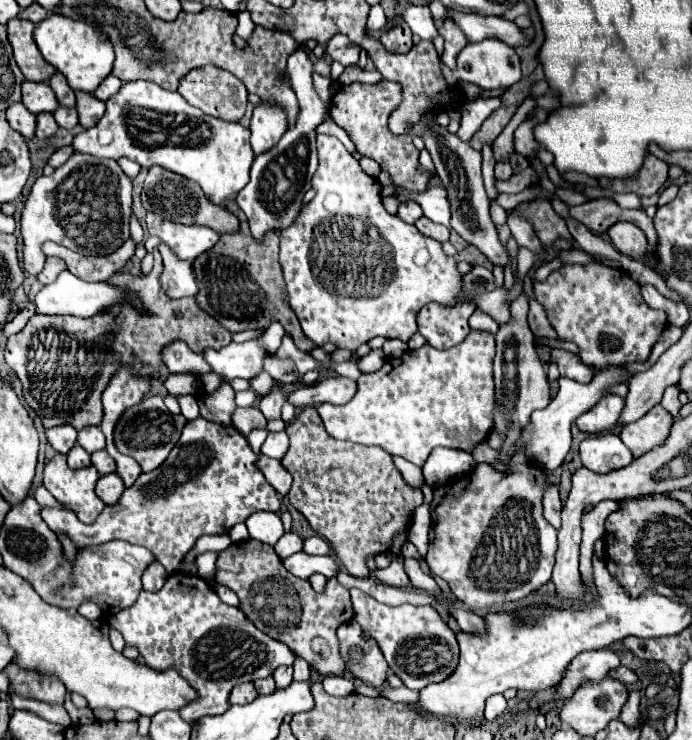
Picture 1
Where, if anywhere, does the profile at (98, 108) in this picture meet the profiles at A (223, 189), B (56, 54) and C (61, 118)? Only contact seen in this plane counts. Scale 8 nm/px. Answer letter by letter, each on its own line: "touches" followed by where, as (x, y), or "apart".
A: touches (99, 119)
B: touches (84, 91)
C: touches (77, 114)

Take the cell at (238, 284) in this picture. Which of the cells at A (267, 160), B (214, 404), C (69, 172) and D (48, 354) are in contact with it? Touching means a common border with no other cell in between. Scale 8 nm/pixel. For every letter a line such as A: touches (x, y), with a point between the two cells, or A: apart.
A: touches (248, 224)
B: apart
C: apart
D: touches (213, 316)

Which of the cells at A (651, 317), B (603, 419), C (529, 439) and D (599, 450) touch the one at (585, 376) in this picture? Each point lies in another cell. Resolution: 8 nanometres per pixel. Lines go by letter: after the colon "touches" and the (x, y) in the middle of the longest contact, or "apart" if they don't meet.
A: touches (585, 363)
B: apart
C: touches (582, 382)
D: apart

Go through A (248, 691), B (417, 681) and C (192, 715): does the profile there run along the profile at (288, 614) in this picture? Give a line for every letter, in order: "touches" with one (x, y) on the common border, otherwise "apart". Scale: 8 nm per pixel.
A: apart
B: touches (351, 603)
C: touches (265, 632)

